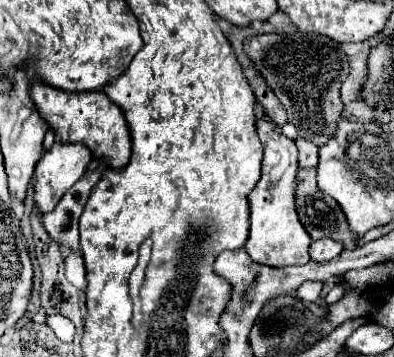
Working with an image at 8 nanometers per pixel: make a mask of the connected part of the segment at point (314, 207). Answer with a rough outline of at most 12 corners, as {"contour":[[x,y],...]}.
{"contour":[[313,169],[297,173],[297,209],[311,239],[331,237],[349,251],[337,201],[317,189]]}

